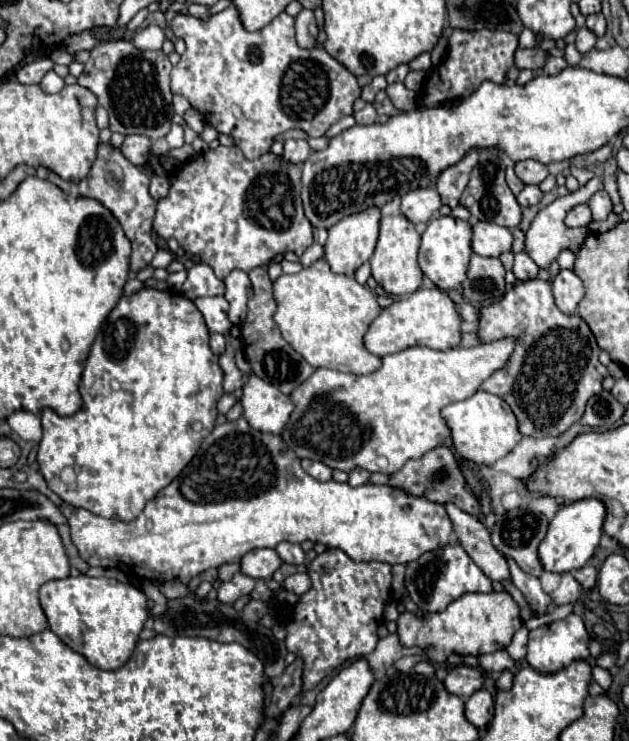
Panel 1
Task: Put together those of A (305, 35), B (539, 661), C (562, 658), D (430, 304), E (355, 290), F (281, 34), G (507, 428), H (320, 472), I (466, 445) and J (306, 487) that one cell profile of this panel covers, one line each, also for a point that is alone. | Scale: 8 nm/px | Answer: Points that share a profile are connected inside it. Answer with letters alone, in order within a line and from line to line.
A
B C
D
E
F
G I
H
J

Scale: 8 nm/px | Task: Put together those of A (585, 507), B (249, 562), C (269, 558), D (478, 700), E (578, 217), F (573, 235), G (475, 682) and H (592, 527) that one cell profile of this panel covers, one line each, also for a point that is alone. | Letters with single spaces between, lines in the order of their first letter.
A H
B C
D
E
F
G

